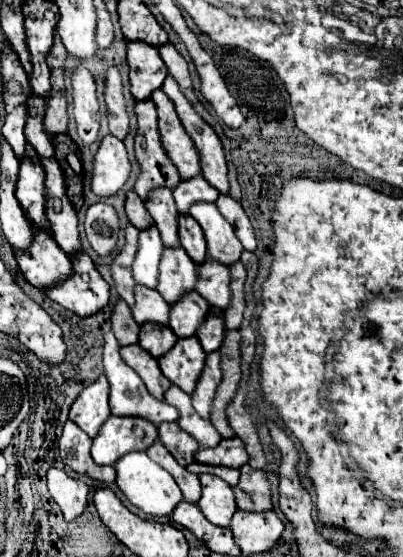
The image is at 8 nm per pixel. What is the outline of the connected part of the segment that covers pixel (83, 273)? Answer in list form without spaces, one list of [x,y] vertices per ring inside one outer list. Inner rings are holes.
[[[76,253],[76,257],[70,257],[70,261],[72,277],[66,277],[64,281],[44,289],[44,293],[78,317],[94,315],[108,303],[108,283],[100,277],[86,253]]]

